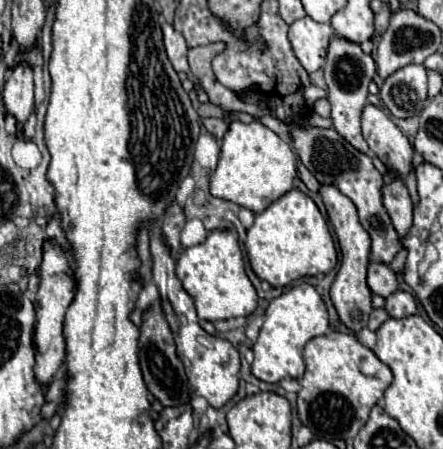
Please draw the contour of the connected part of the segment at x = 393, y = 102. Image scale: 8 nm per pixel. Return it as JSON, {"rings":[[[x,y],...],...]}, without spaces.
{"rings":[[[408,64],[396,70],[380,86],[380,98],[394,118],[412,118],[426,102],[426,68]]]}

